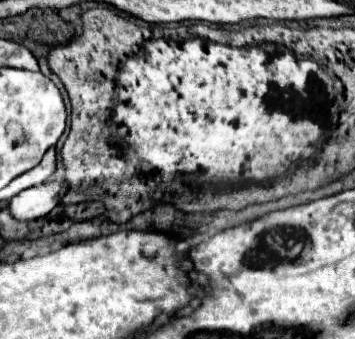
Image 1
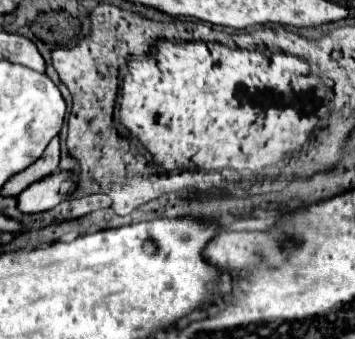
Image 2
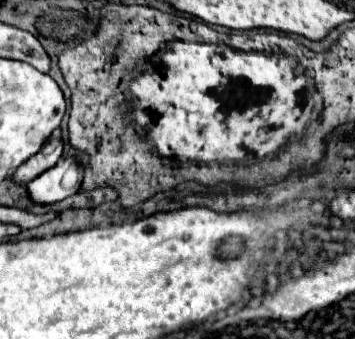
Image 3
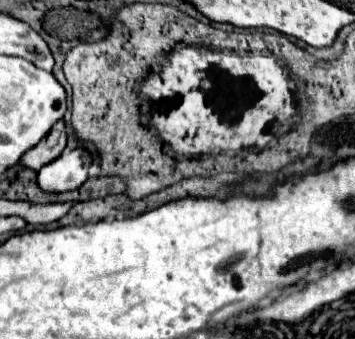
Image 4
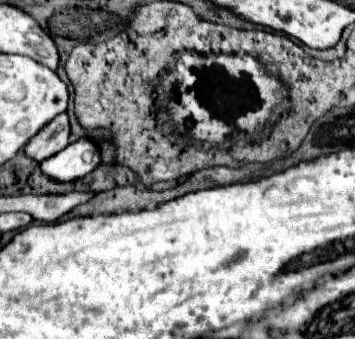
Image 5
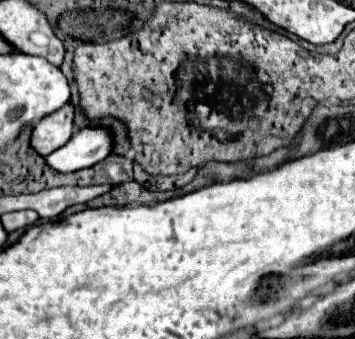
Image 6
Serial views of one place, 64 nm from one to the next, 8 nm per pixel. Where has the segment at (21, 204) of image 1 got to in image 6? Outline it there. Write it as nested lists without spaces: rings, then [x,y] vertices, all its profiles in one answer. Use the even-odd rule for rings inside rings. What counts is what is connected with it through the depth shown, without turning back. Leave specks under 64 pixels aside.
[[[86,126],[76,132],[62,148],[46,156],[58,172],[76,172],[80,168],[90,168],[92,164],[104,160],[114,148],[114,136],[110,128]]]

